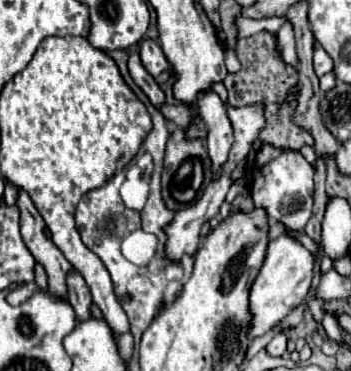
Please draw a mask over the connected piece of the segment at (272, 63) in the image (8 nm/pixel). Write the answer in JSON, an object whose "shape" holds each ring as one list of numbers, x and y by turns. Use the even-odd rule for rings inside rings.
{"shape":[[262,30,250,38,236,38,236,56,242,64,242,76,240,70,236,74,228,74,224,78,224,86,228,90,228,104,234,108,250,106,250,104,264,104,264,118,266,124,260,130,260,140,270,142,280,148,294,148,300,150,302,146,314,148,314,138,308,130,294,124,294,112,298,106,298,100,286,102,286,96,300,84,298,80,298,68,290,66,282,60,276,44,276,34]]}

